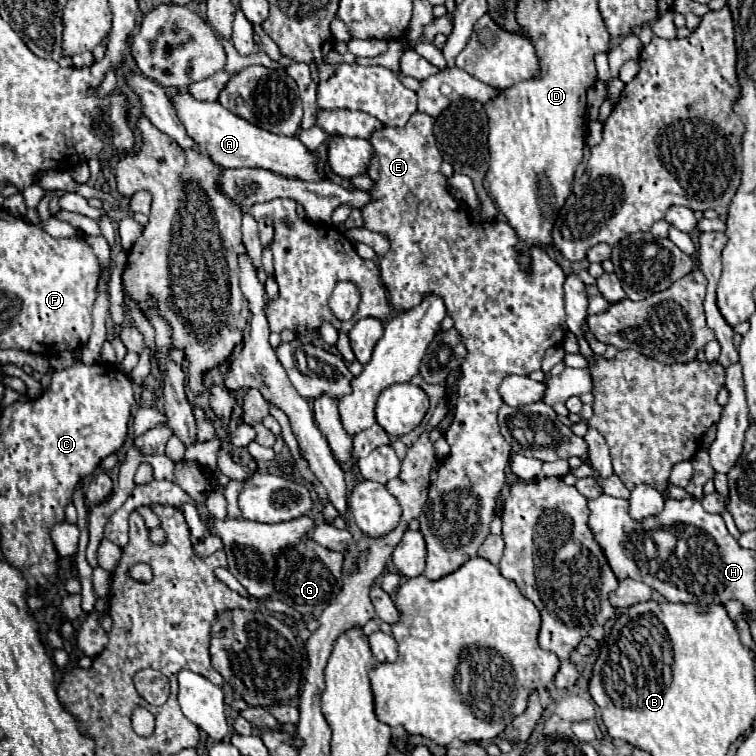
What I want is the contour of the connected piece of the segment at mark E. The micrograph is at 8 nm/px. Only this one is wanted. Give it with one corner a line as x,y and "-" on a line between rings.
415,113
407,127
391,129
383,127
369,139
377,151
371,159
367,175
375,181
371,189
373,201
367,203
361,213
365,227
389,237
391,249
381,257
379,269
385,289
389,291
391,305
399,311
407,311
421,303
429,291
437,291
445,299
447,313
455,321
455,329
461,333
467,347
465,363
461,365
461,379
457,383
457,403
453,413
453,423
445,437
451,447
447,461
437,469
437,483
429,487
431,521
421,521
421,533
427,543
427,569
423,577
437,581
453,571
457,571
467,559
477,555
479,545
489,535
489,523
495,517
495,501
505,485
505,469
509,465
509,443
501,439
497,431
497,411
503,405
499,397
499,383
507,375
529,375
541,369
543,355
549,347
561,345
567,333
565,305
563,305
563,269
543,251
531,249
533,267
531,273
521,271
517,265
517,235
505,221
473,225
467,209
447,191
445,177
441,175
441,153
433,137
433,119
425,113

